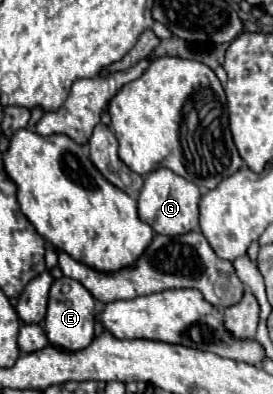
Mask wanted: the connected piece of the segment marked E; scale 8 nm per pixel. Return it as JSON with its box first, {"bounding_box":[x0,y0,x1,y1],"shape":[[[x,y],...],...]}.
{"bounding_box":[45,278,97,352],"shape":[[[71,278],[55,280],[49,292],[49,306],[45,316],[45,334],[49,338],[49,344],[63,348],[67,352],[85,350],[95,338],[93,334],[95,310],[97,310],[97,300],[77,280],[71,280]]]}

